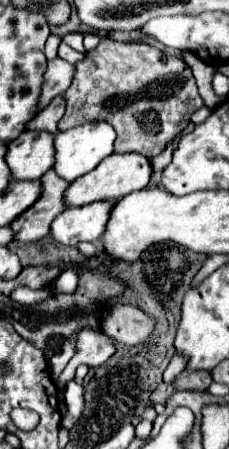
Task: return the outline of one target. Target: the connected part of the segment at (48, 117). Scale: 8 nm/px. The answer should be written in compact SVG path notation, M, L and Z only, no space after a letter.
M55 97L49 107L45 107L33 121L29 121L27 129L31 131L49 131L49 133L57 133L57 123L65 113L65 99L63 97Z

